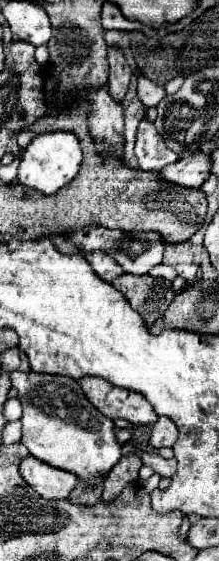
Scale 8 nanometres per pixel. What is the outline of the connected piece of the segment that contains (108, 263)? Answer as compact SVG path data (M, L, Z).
M87 252L85 254L85 260L93 266L93 270L105 280L105 282L111 282L113 278L121 276L123 274L123 268L115 262L113 256L105 254L105 252Z

